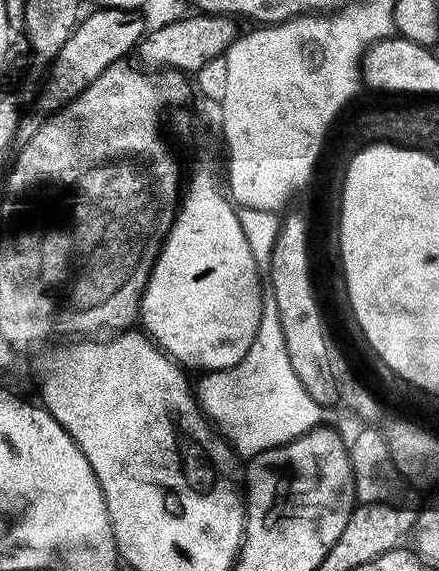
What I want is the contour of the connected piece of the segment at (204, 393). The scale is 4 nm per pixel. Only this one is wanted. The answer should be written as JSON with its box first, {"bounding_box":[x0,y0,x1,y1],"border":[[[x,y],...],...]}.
{"bounding_box":[194,207,322,457],"border":[[[249,207],[239,208],[236,216],[238,225],[242,225],[242,233],[246,233],[246,245],[250,245],[250,253],[254,253],[254,265],[260,278],[262,294],[258,333],[254,333],[254,341],[250,349],[246,349],[246,357],[242,357],[240,363],[221,371],[201,374],[200,384],[195,384],[194,394],[200,410],[227,440],[233,452],[240,454],[241,451],[245,457],[251,457],[261,455],[271,447],[283,447],[299,435],[321,426],[322,404],[314,401],[310,393],[306,393],[302,381],[298,381],[298,373],[290,369],[290,357],[286,353],[286,333],[282,333],[282,321],[278,317],[278,301],[274,298],[270,265],[274,241],[278,241],[281,216],[270,209]]]}

